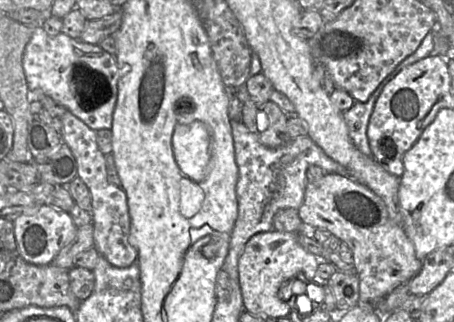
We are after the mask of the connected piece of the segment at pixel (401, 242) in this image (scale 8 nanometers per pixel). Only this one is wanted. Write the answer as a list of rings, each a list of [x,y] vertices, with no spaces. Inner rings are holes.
[[[326,173],[317,182],[307,182],[298,214],[305,226],[328,230],[352,250],[361,302],[381,299],[397,286],[411,280],[422,268],[423,261],[416,258],[412,241],[403,226],[389,218],[383,200],[348,175]]]

